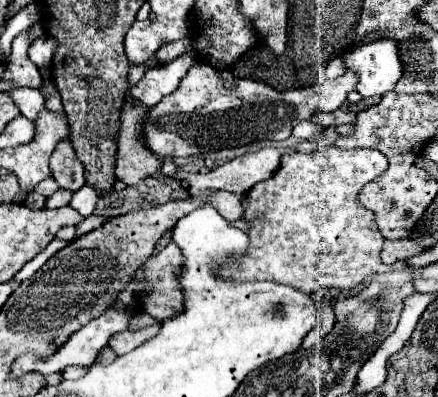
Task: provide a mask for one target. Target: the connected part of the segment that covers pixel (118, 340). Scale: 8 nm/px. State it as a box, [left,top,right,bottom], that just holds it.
[108,325,160,357]

